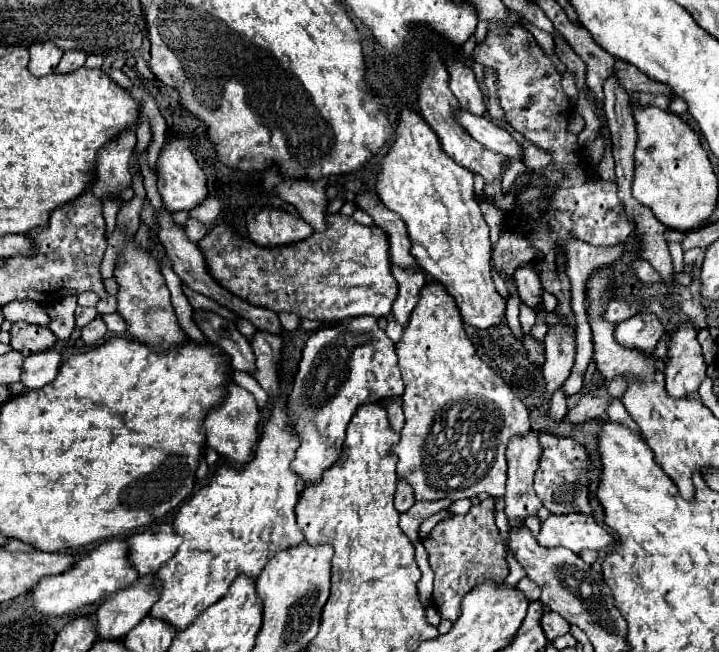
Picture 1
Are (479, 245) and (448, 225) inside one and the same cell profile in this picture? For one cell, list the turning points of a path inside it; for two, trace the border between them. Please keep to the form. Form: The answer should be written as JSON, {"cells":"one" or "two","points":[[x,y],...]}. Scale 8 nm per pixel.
{"cells":"one","points":[[465,234]]}

